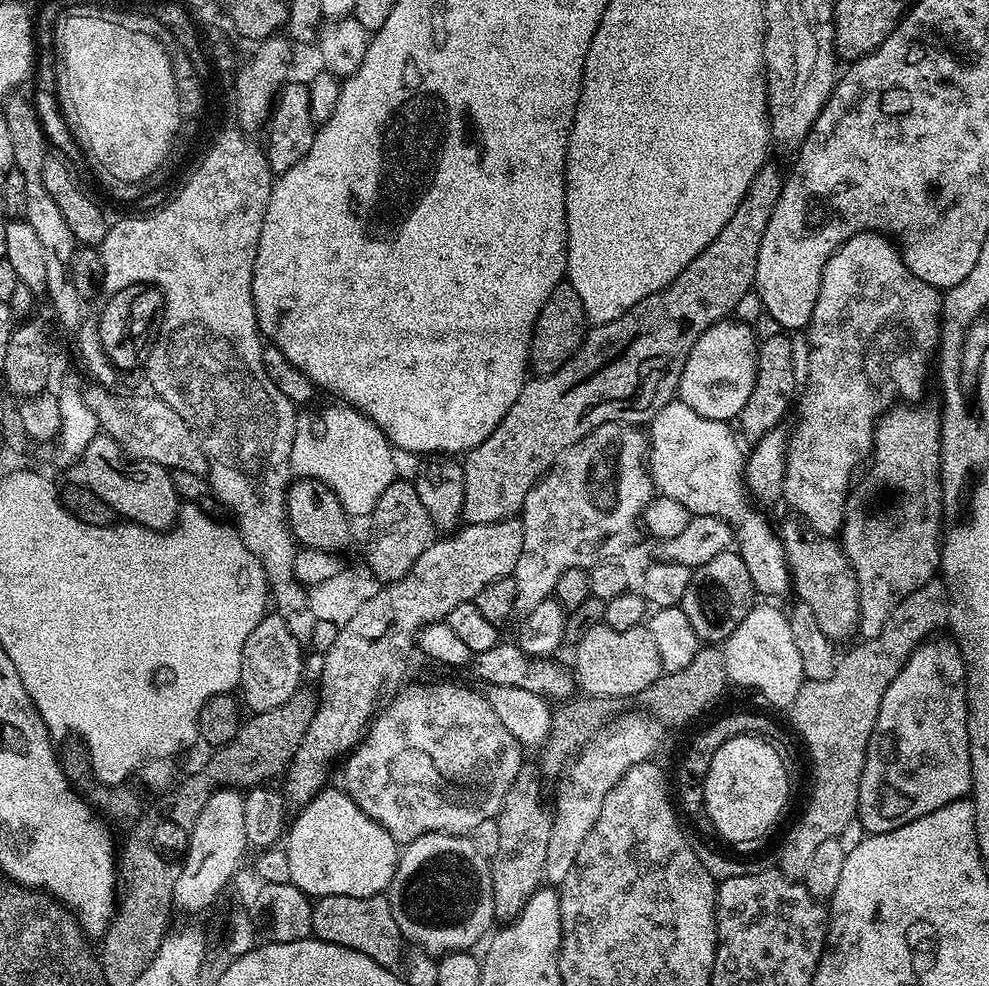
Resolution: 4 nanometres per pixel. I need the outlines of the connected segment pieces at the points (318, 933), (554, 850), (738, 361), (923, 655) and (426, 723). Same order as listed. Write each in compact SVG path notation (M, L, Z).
M387 895L367 896L366 898L350 898L349 896L321 896L312 905L312 936L317 940L325 940L334 946L346 946L346 950L358 950L358 954L366 954L366 958L374 958L383 968L395 969L401 963L406 952L404 935L398 930L398 922L394 922L394 914L390 910Z
M628 712L621 720L613 719L567 765L566 771L559 777L561 780L556 788L556 804L554 800L550 843L546 846L544 867L544 880L549 885L563 884L566 874L570 874L570 866L574 866L574 858L578 858L578 850L582 850L586 834L590 834L594 822L598 822L598 814L602 814L602 802L606 802L610 790L614 790L626 770L652 760L659 750L661 725L651 715L643 715L635 716Z
M735 318L719 320L694 342L694 350L690 350L682 370L678 399L686 402L694 414L702 414L702 418L735 421L746 406L746 398L750 398L750 390L754 390L757 347L753 325Z
M951 638L936 639L925 640L923 644L912 651L906 666L902 666L902 670L896 675L894 682L890 682L886 694L882 694L882 706L878 710L876 725L868 743L868 753L864 759L864 769L862 770L862 782L858 786L858 810L856 814L865 833L898 830L898 826L906 826L906 822L914 822L914 818L922 818L922 814L930 814L930 810L938 810L938 806L946 806L952 800L965 799L971 793L972 759L968 745L968 679L964 669L964 659L955 640Z
M442 684L432 689L408 688L399 692L385 706L384 713L382 708L371 721L364 739L347 757L343 787L348 795L397 842L417 840L431 832L468 836L487 820L488 823L495 821L526 756L522 754L522 745L502 726L493 706L477 689L465 690L454 684Z

